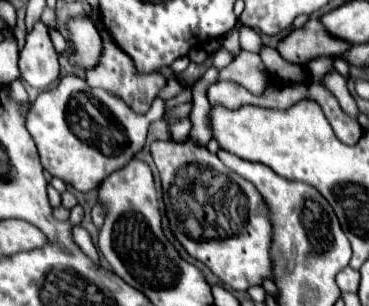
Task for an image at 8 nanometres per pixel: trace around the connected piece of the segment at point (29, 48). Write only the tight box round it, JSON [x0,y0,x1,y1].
[20,22,58,90]

